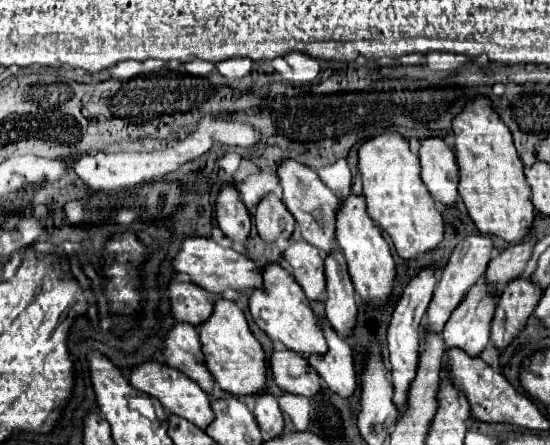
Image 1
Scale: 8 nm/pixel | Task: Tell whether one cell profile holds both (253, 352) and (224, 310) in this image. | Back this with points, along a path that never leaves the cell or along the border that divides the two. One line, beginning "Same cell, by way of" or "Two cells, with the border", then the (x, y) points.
Same cell, by way of (248, 350), (222, 324)

